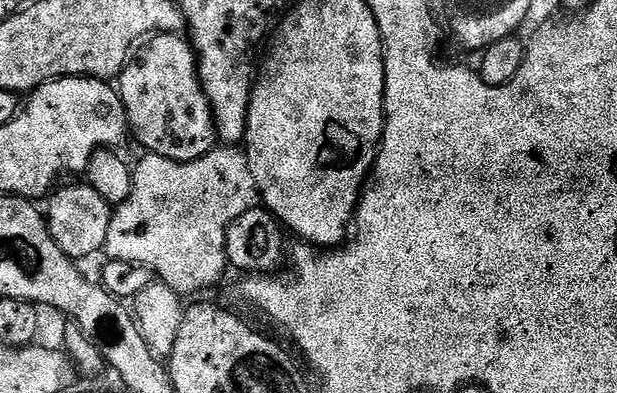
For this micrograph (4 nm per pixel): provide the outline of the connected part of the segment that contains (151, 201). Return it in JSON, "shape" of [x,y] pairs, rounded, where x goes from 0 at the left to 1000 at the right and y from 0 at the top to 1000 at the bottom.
{"shape":[[[347,374],[321,410],[279,410],[250,389],[230,402],[216,430],[216,463],[206,506],[183,532],[167,644],[178,664],[199,659],[199,669],[225,669],[248,687],[258,715],[269,725],[245,723],[225,740],[219,761],[219,814],[232,863],[256,908],[267,913],[284,883],[284,863],[290,852],[297,774],[287,746],[319,746],[324,735],[339,735],[363,700],[368,687],[368,588],[387,547],[418,519],[420,494],[413,476],[413,445],[407,445],[397,392],[384,374]]]}

